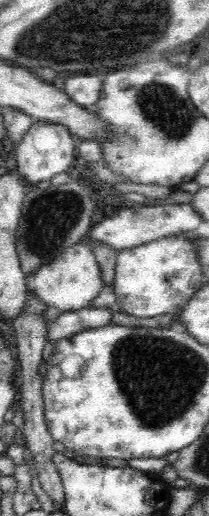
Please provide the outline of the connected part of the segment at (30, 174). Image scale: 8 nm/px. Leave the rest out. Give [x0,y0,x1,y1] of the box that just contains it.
[16,122,78,185]

